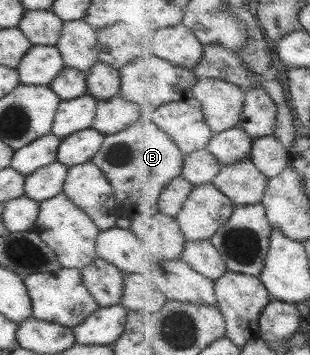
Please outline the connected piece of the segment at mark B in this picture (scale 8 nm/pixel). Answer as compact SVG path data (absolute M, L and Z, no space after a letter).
M139 120L126 129L118 131L118 133L104 135L98 151L91 157L89 162L100 169L100 172L104 174L104 178L111 186L116 201L115 213L124 223L135 215L156 215L161 213L159 209L160 195L173 180L182 176L185 156L186 154L179 148L179 145L176 145L176 142L168 133L160 129L159 125L152 121L144 122Z

